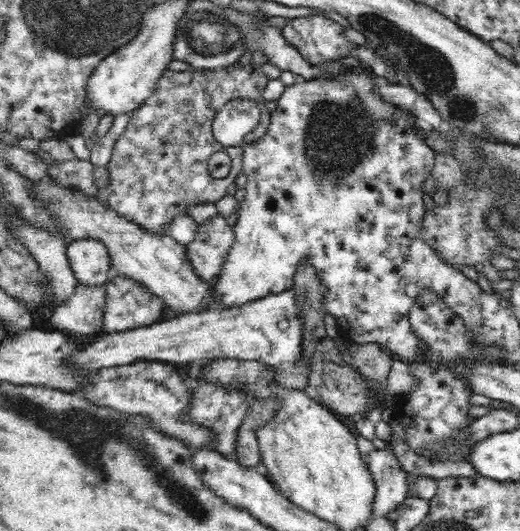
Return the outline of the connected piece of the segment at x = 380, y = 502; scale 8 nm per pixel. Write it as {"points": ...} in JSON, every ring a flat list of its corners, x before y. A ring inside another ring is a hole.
{"points":[[375,449,370,453,370,458,367,461,377,485,373,513,375,515,383,515,383,513,400,508,403,501,408,498,408,491,410,491,411,480,409,479,409,473,402,469,400,461,390,449]]}

